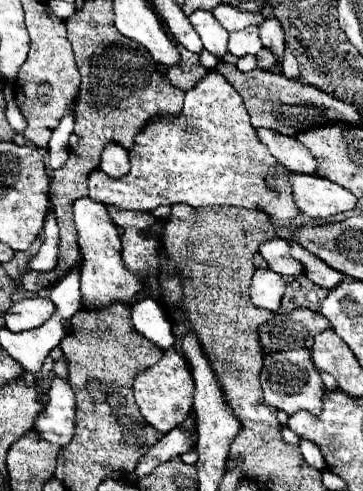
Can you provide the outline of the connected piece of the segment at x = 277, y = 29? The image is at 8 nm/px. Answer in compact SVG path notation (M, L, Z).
M268 16L262 24L260 24L260 38L262 38L262 44L266 48L270 48L278 62L282 60L282 52L284 52L284 30L278 22L276 16Z

